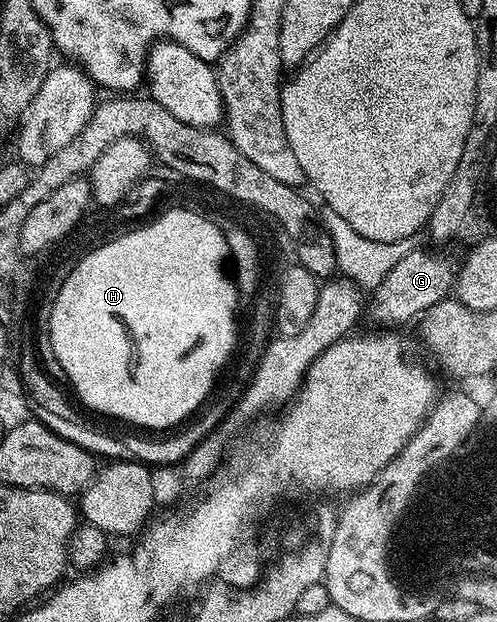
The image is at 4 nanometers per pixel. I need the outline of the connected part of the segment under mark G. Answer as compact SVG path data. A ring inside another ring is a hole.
M413 246L410 253L388 271L377 288L372 289L367 312L373 315L375 323L381 324L377 326L397 326L393 324L405 324L413 319L416 321L431 306L446 299L454 284L454 265L449 265L443 257L433 252L424 252L419 246Z

